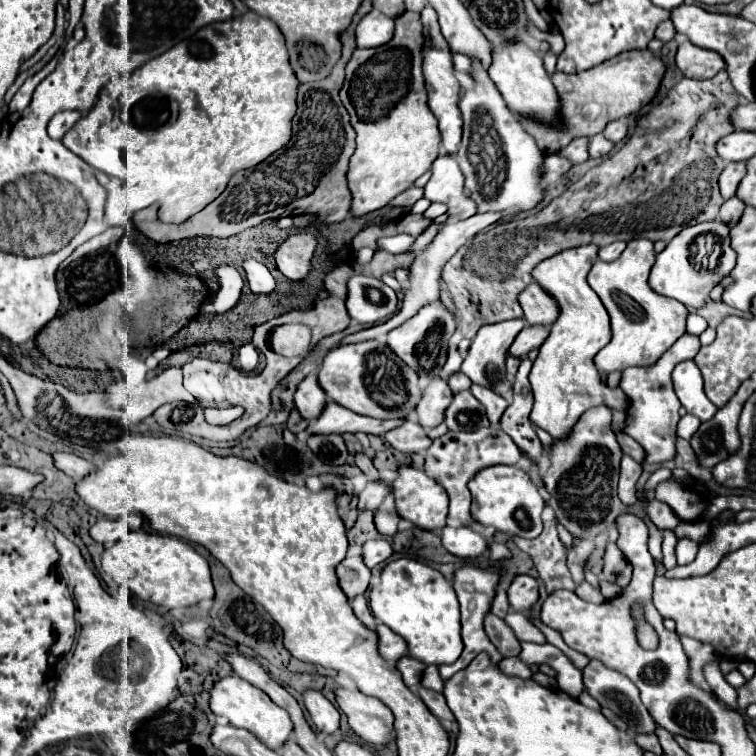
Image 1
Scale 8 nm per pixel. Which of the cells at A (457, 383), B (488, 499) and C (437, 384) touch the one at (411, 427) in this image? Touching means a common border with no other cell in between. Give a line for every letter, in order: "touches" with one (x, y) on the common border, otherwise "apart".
A: apart
B: apart
C: touches (421, 424)

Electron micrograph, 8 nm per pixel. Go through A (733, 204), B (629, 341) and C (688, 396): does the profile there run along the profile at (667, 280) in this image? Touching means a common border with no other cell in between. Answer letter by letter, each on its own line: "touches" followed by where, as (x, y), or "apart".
A: touches (723, 221)
B: touches (659, 292)
C: apart

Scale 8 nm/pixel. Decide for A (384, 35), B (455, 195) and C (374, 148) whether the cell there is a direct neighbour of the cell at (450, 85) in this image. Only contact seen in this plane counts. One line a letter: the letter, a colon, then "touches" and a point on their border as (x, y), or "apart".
A: apart
B: touches (449, 153)
C: touches (424, 84)

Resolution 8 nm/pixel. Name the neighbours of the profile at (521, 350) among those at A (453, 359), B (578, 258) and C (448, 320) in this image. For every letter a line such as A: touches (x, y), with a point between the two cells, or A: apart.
A: apart
B: touches (544, 339)
C: apart

